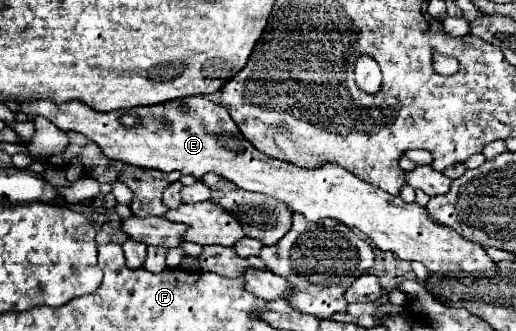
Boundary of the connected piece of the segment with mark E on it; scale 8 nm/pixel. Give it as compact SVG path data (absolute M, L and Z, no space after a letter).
M206 96L180 98L156 106L136 106L114 112L98 112L82 100L66 104L34 100L20 104L20 112L28 116L44 116L64 132L78 132L86 136L100 146L104 156L112 160L160 172L178 170L194 178L214 172L242 190L270 194L286 202L294 212L304 214L306 220L318 222L322 218L334 218L348 228L364 232L376 248L390 250L400 260L422 262L428 272L446 274L458 270L496 270L496 264L488 258L482 246L462 238L452 228L434 222L426 208L416 202L404 204L400 196L392 196L336 164L324 164L322 168L308 170L262 154L240 134L226 108Z

